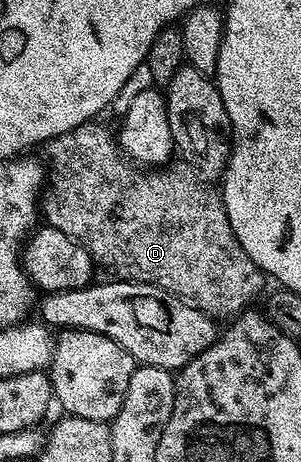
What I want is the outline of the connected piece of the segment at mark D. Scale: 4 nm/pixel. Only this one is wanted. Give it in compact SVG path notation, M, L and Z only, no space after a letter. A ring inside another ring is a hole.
M102 121L85 123L68 133L64 133L60 137L49 139L44 144L44 151L46 151L44 163L48 168L48 186L44 191L45 222L62 233L66 233L68 237L82 245L99 268L107 267L114 274L111 276L117 277L119 280L128 283L156 285L160 289L170 291L176 297L180 297L188 305L200 309L215 321L221 321L221 319L226 318L226 320L229 320L231 317L237 316L239 313L247 310L253 304L250 302L261 293L262 286L268 283L268 279L262 270L254 264L252 257L248 257L248 253L244 253L244 245L240 245L240 241L228 221L228 213L222 204L221 194L215 188L213 191L210 188L213 186L207 180L203 179L196 169L192 169L184 162L174 161L169 165L163 166L161 169L143 169L141 166L135 165L123 154L115 132L113 130L110 132L104 124L98 122Z

